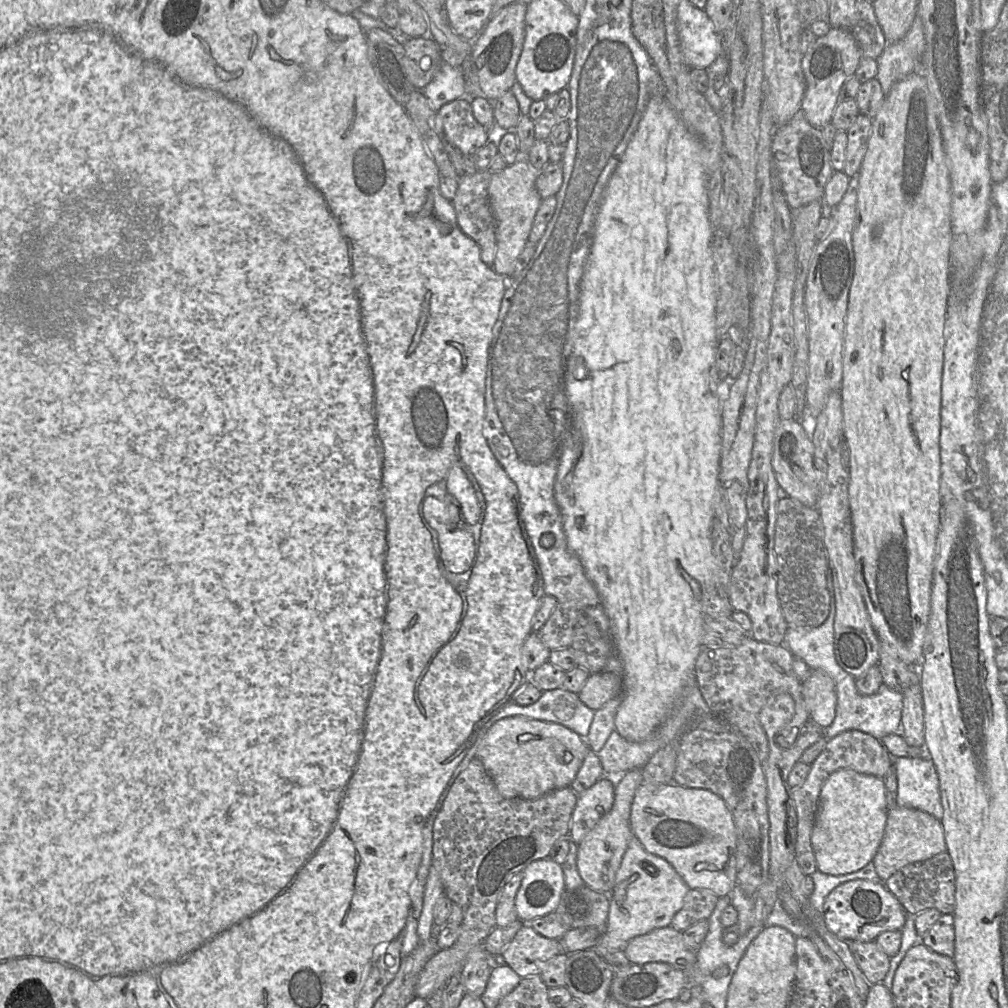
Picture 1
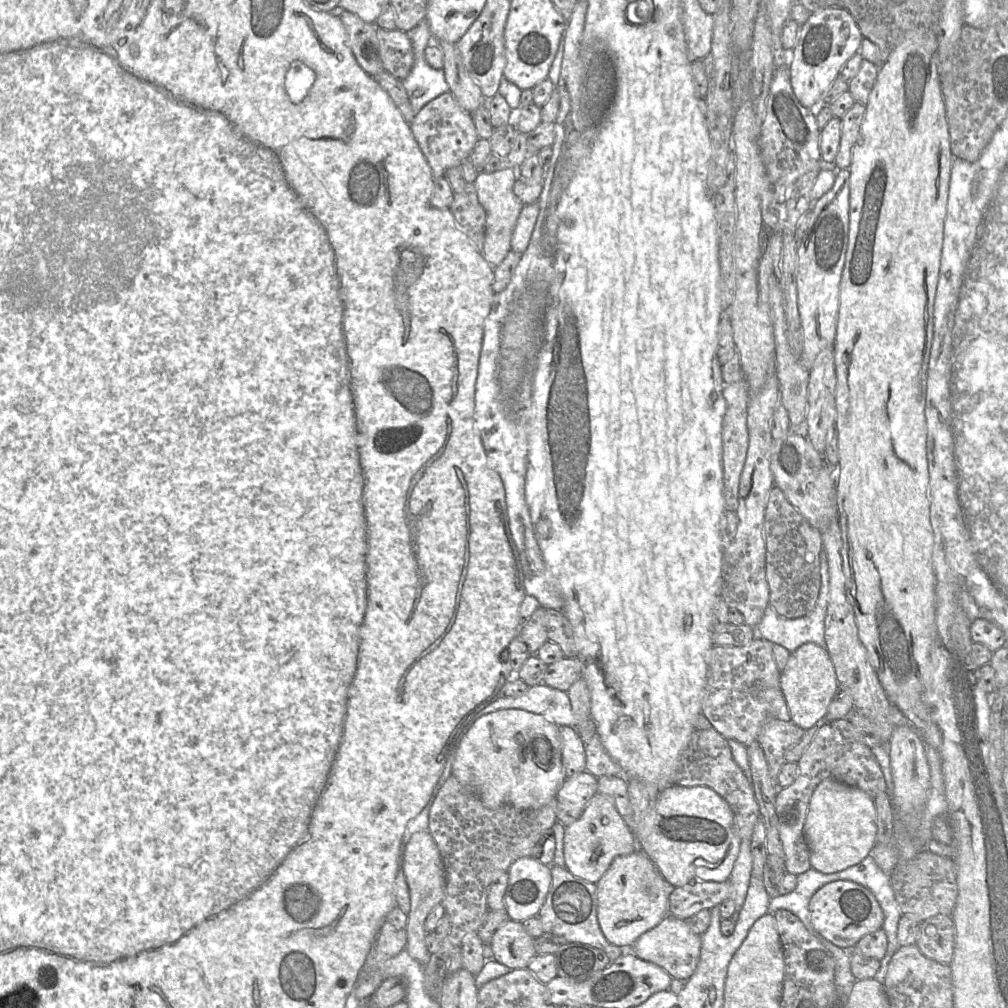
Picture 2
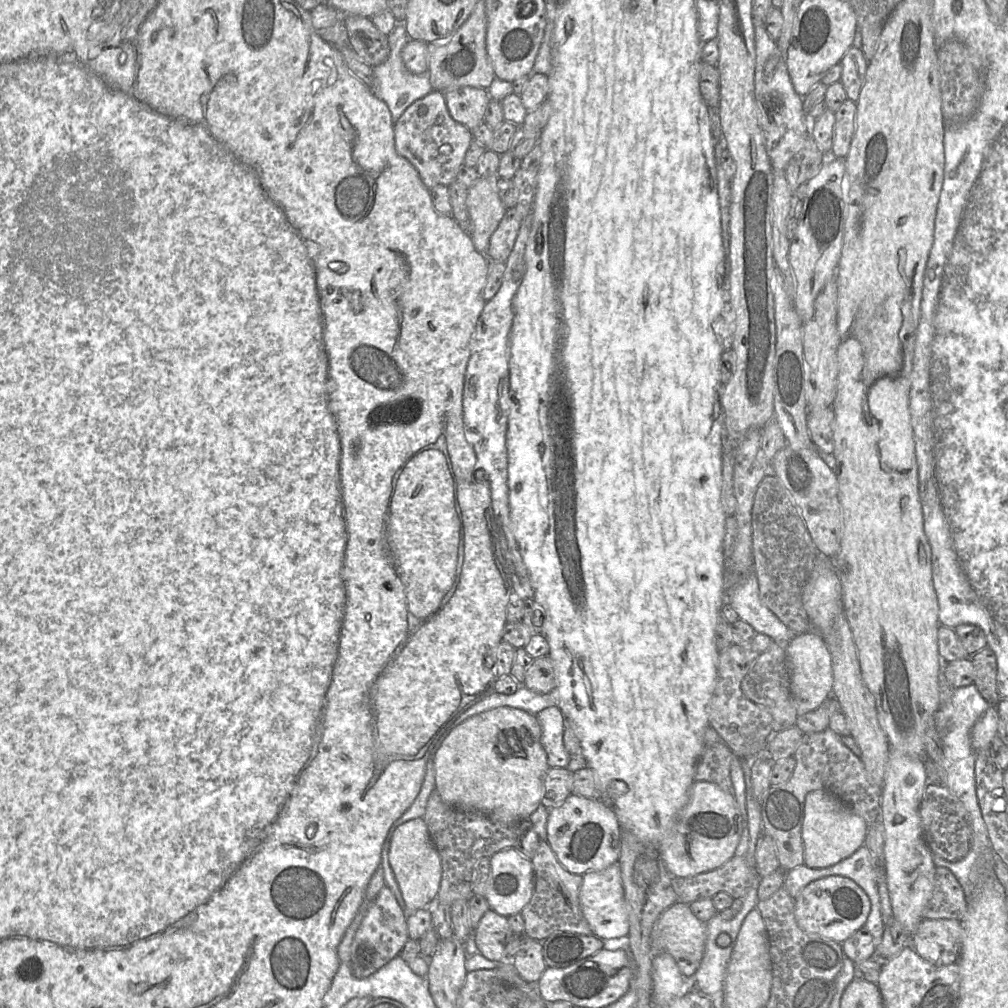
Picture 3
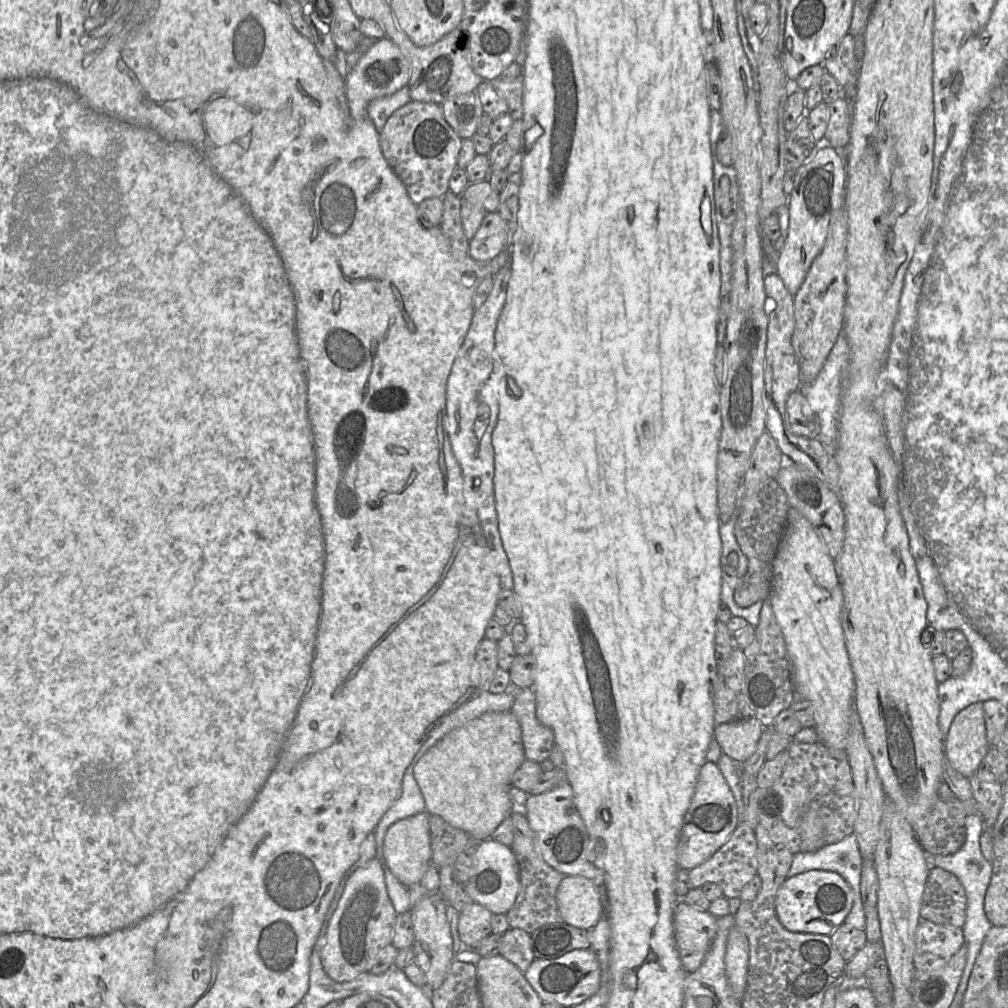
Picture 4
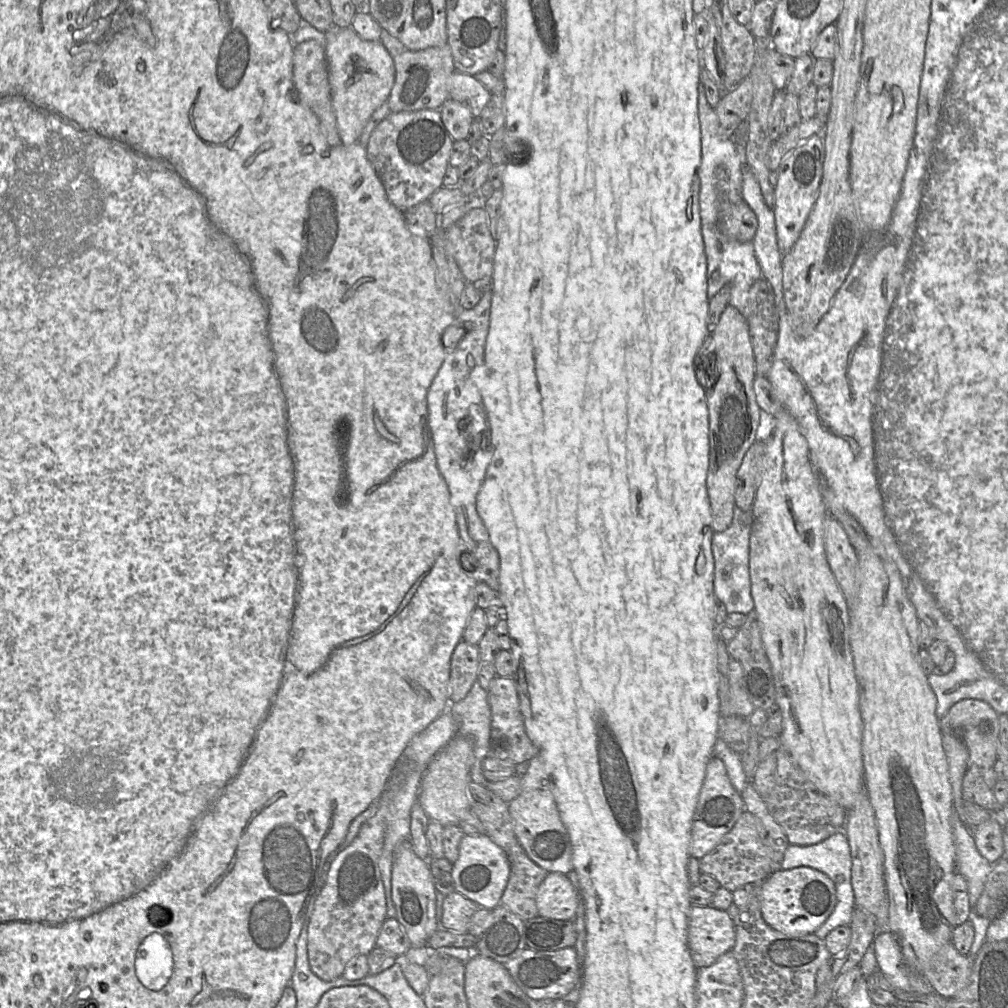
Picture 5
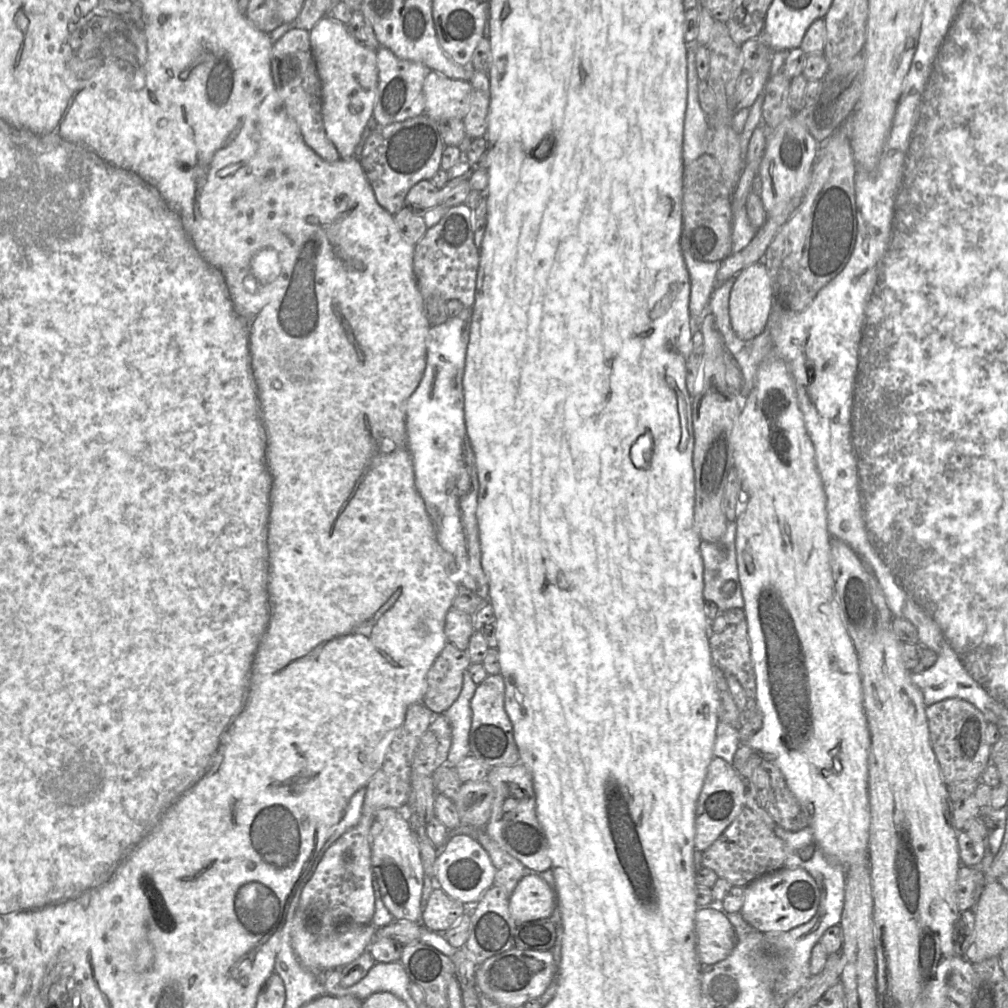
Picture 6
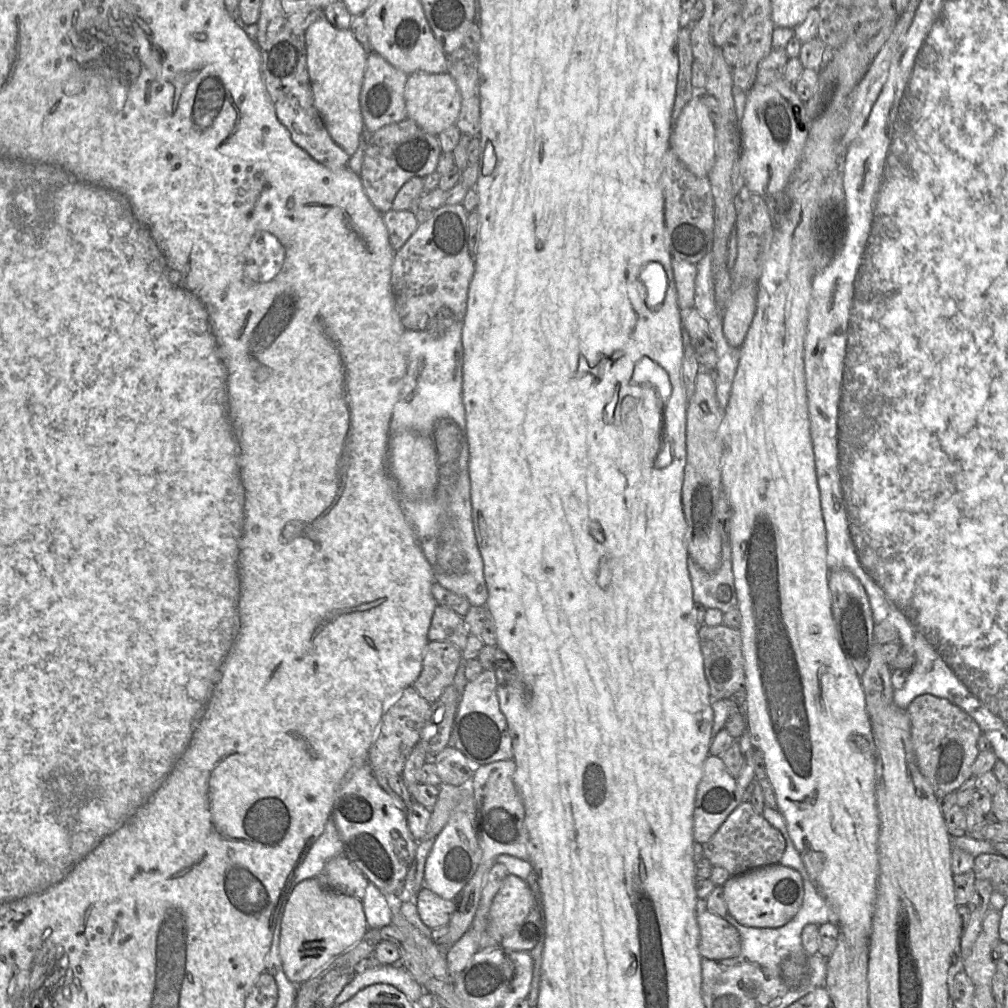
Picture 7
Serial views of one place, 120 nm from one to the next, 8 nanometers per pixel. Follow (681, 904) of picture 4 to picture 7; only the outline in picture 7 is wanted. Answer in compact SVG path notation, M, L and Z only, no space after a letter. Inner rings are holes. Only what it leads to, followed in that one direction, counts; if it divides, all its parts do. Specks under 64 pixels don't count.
M700 905L697 921L700 931L699 952L702 958L720 961L740 953L740 934L724 918L710 913Z

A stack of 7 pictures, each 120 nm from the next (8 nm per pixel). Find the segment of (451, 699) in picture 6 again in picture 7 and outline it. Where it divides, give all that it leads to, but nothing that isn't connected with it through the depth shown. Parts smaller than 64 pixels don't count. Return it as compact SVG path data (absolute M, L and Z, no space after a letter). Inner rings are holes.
M430 641L422 658L414 689L428 702L434 703L446 687L453 684L457 669L464 664L461 651L451 642Z

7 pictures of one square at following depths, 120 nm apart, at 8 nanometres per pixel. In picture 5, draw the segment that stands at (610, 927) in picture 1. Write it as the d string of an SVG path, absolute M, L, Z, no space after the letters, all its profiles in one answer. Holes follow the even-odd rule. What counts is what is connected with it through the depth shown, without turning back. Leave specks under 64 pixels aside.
M548 873L538 888L536 906L540 917L572 921L582 903L577 887L566 874Z

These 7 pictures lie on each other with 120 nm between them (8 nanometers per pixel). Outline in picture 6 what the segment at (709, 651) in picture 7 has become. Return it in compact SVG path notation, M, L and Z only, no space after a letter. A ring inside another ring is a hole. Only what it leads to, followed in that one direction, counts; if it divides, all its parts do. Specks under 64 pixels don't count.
M746 618L738 624L729 625L722 632L711 633L709 635L709 647L714 667L722 670L726 675L736 676L747 698L756 699L756 677L751 660Z

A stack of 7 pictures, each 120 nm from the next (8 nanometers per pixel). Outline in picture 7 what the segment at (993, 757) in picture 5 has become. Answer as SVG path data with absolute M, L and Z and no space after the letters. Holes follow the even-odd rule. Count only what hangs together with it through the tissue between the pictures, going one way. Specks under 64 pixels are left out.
M931 694L914 698L906 711L910 718L915 762L920 773L938 799L957 791L973 777L972 766L980 753L977 743L982 735L978 724L956 705Z

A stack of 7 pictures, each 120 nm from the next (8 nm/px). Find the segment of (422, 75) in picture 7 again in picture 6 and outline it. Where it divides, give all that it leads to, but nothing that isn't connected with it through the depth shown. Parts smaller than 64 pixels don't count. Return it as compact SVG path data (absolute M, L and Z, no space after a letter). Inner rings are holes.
M431 71L423 82L424 114L439 122L446 118L463 119L469 112L473 88L469 81L452 79Z

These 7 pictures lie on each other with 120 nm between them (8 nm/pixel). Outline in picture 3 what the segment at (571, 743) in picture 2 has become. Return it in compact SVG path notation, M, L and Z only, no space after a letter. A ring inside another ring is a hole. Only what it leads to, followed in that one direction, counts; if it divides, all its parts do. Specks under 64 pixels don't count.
M557 705L540 711L536 718L541 727L541 743L550 767L567 768L570 756L564 747L566 719Z

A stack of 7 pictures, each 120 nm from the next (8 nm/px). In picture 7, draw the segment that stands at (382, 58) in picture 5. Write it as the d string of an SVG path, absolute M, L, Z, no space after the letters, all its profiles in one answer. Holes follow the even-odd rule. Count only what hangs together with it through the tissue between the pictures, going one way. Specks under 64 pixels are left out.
M319 18L307 28L304 33L304 43L314 107L332 140L348 156L352 156L364 129L359 95L368 54L349 29L339 30L325 18Z

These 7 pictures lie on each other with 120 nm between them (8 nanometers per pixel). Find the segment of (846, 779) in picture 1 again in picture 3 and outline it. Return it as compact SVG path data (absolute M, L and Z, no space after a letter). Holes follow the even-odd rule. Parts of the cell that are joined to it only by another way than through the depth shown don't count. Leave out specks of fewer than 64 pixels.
M826 790L810 792L805 798L802 823L804 865L819 869L839 863L864 846L867 831L866 822L836 795Z

